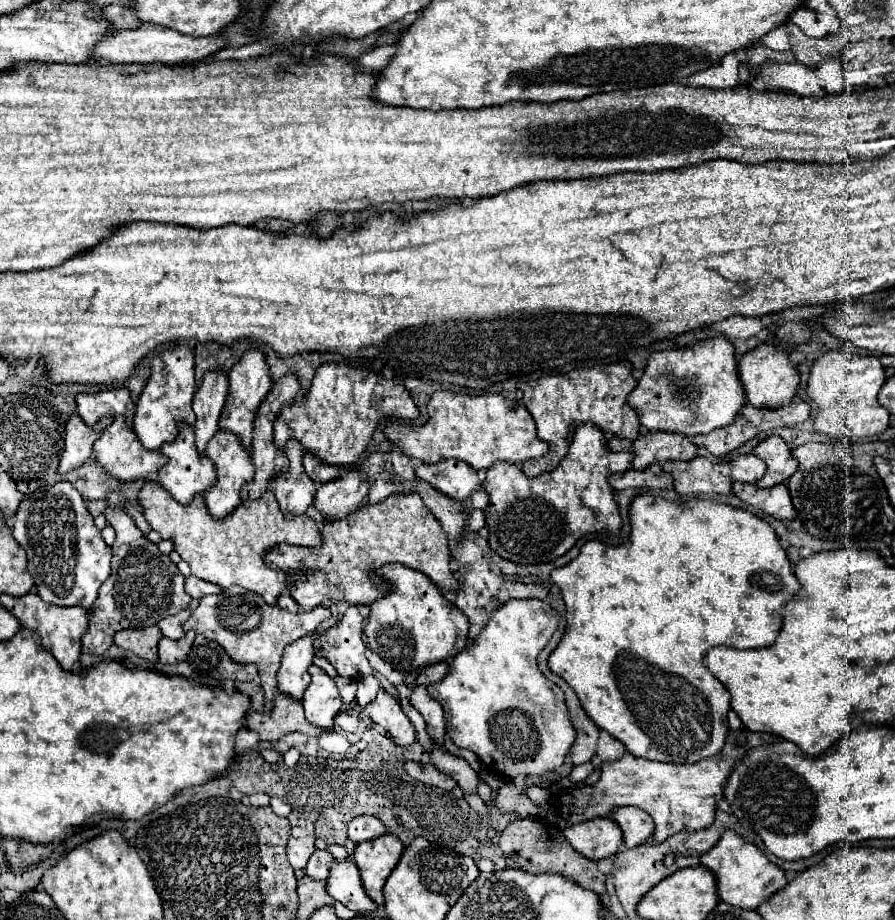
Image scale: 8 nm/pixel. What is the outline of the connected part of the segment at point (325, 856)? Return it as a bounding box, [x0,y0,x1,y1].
[306,850,334,880]

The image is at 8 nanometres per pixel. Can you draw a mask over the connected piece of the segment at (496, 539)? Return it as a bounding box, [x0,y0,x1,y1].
[484,422,630,564]

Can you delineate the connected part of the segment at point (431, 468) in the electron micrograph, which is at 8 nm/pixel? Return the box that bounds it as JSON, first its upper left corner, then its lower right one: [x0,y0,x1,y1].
[416,458,480,500]

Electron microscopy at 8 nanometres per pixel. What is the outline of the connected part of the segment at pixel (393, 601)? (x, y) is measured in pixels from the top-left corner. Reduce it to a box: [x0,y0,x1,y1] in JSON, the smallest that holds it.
[364,564,468,672]

